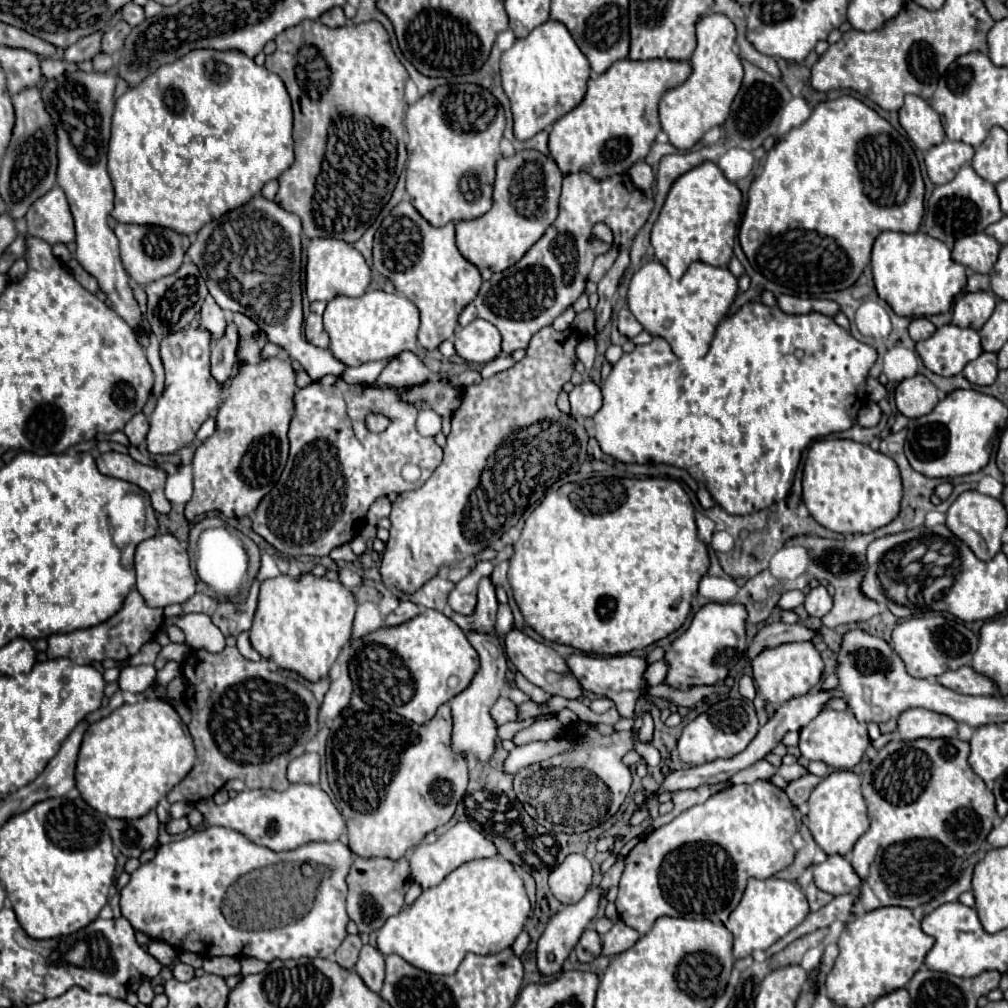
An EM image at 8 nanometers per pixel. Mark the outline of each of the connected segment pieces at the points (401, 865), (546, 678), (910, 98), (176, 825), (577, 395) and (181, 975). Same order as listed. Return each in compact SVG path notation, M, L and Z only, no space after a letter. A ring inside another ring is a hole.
M353 857L351 871L347 875L347 915L357 925L359 933L373 933L383 927L387 917L393 917L403 909L403 897L407 893L407 885L411 885L409 863L405 859L361 859Z
M511 629L505 635L505 653L509 657L509 661L515 665L515 669L533 685L541 687L543 691L547 691L549 695L561 695L561 697L579 697L583 695L581 685L577 683L577 679L571 675L571 671L565 665L565 659L559 657L551 647L537 643L535 639L523 635L517 629Z
M907 95L899 111L899 123L917 149L929 149L945 139L941 117L917 95Z
M171 819L169 825L167 825L167 833L169 835L179 835L179 833L187 833L189 831L189 823L187 819Z
M583 381L569 393L571 417L587 419L593 417L601 407L601 389L591 381Z
M177 961L177 963L173 965L173 977L175 977L177 981L189 981L189 979L195 977L195 973L193 973L193 967Z

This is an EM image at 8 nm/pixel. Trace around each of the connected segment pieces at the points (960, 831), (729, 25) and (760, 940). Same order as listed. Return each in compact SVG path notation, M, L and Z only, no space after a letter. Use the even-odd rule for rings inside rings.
M953 737L953 739L889 741L881 751L877 751L877 757L869 761L867 769L861 773L861 789L867 801L871 827L855 843L851 859L853 869L863 881L863 887L859 891L859 901L853 907L855 915L885 905L899 905L913 909L921 903L929 903L937 893L941 893L959 877L961 863L985 843L989 831L993 829L995 797L985 787L983 779L971 771L967 757L969 757L969 743ZM887 797L895 797L895 805Z
M709 13L703 19L699 19L697 23L697 49L691 55L691 75L689 79L675 87L673 91L667 91L659 103L659 115L661 115L661 127L667 133L671 145L675 145L677 149L691 149L711 127L715 125L723 125L723 121L729 115L729 107L741 87L741 79L743 79L743 67L741 67L741 59L733 53L733 45L737 39L737 31L735 25L729 17L723 17L723 13Z
M777 877L749 879L741 903L735 907L735 911L729 915L725 923L725 927L735 937L735 943L733 943L735 959L749 957L755 949L765 951L777 939L781 939L791 929L795 929L807 917L807 913L809 913L809 903L803 891L793 881L783 881Z

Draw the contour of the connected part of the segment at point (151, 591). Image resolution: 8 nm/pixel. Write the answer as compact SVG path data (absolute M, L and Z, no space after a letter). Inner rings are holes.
M165 533L145 539L137 545L135 551L135 571L137 571L137 591L149 607L167 607L173 603L185 603L195 593L195 577L191 571L189 555L181 543Z

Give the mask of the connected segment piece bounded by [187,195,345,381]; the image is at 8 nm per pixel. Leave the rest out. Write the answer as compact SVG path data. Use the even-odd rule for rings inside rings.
M255 195L249 203L239 209L229 211L221 219L207 223L197 235L191 247L187 249L187 257L193 265L207 277L207 287L217 305L225 311L239 311L251 321L259 325L267 333L267 339L287 351L291 361L299 361L301 367L313 381L319 381L325 375L341 375L345 365L337 361L331 351L319 349L311 345L303 333L303 311L301 311L301 219L293 213L287 213L283 207L275 205L275 201L265 199L263 195Z

